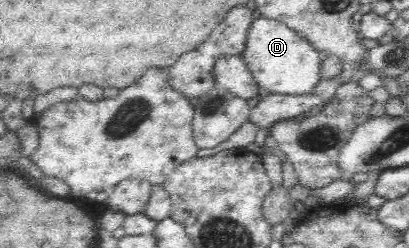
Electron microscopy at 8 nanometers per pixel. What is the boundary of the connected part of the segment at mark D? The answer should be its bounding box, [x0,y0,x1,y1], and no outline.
[243,16,321,96]

